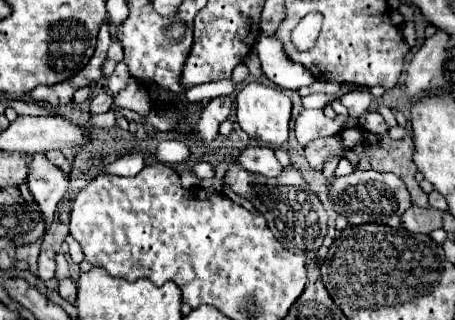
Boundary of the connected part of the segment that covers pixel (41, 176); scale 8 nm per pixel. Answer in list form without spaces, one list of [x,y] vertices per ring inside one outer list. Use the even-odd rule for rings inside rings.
[[[32,155],[26,185],[30,187],[30,193],[44,215],[46,229],[50,229],[56,205],[62,201],[68,189],[68,175],[54,167],[46,155]]]

